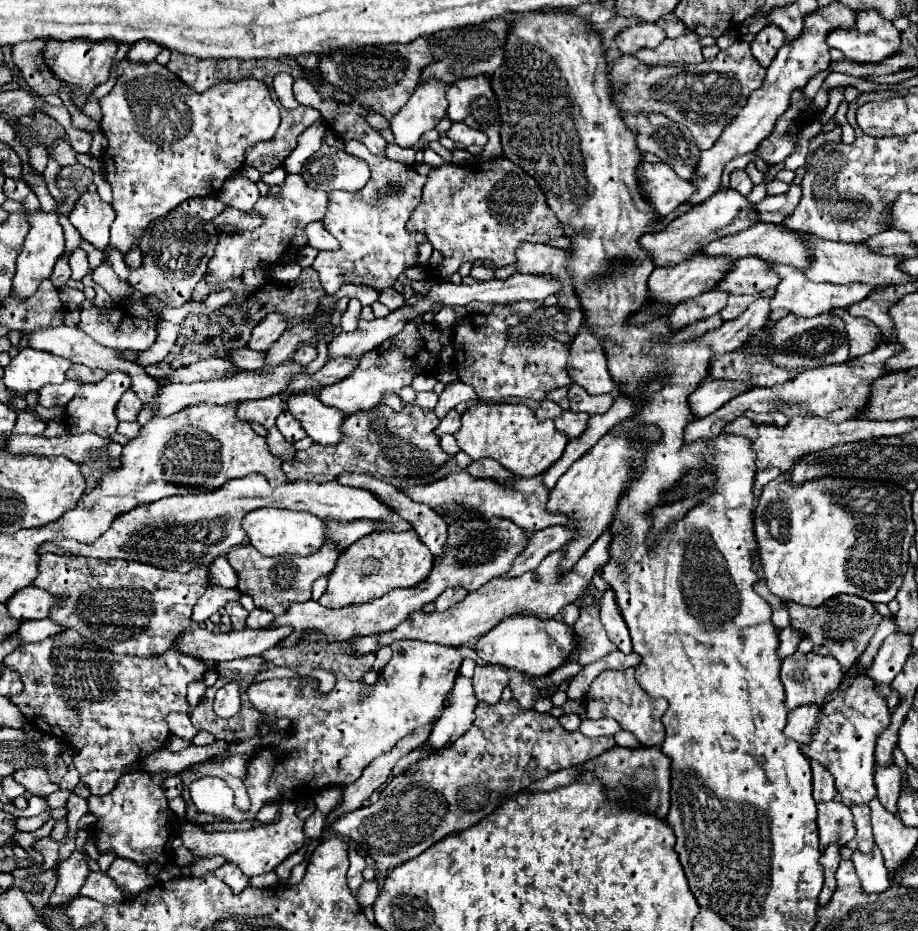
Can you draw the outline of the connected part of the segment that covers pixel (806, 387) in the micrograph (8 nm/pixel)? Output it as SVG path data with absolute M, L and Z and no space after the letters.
M880 344L872 352L858 356L858 358L850 358L842 364L830 364L830 366L820 366L814 370L800 372L794 380L786 380L784 384L770 386L770 388L764 388L764 386L750 388L734 396L732 400L728 400L720 410L704 418L692 420L684 430L684 442L692 444L696 440L708 440L712 438L712 434L718 436L730 420L734 420L736 416L742 416L746 410L764 412L764 414L782 412L788 420L798 418L798 416L820 416L830 422L844 422L848 418L854 418L864 408L864 402L868 398L868 384L872 384L874 378L884 374L884 362L892 354L896 354L896 350L900 350L900 346Z

